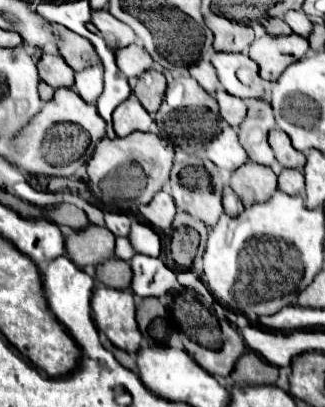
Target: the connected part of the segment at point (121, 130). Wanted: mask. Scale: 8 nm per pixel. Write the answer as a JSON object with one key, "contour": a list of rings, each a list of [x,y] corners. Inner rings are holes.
{"contour":[[[135,94],[127,102],[115,108],[113,112],[113,130],[117,136],[127,136],[135,130],[139,132],[149,132],[153,124],[153,118],[147,114],[147,110],[137,102]]]}

